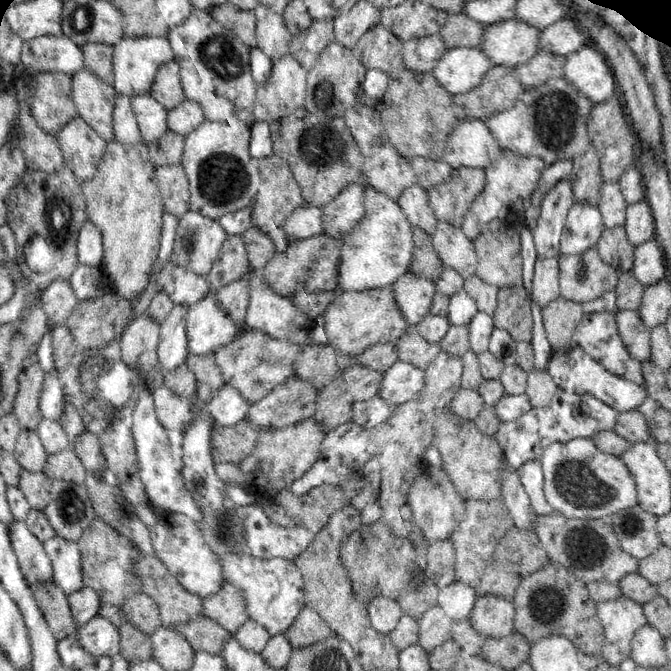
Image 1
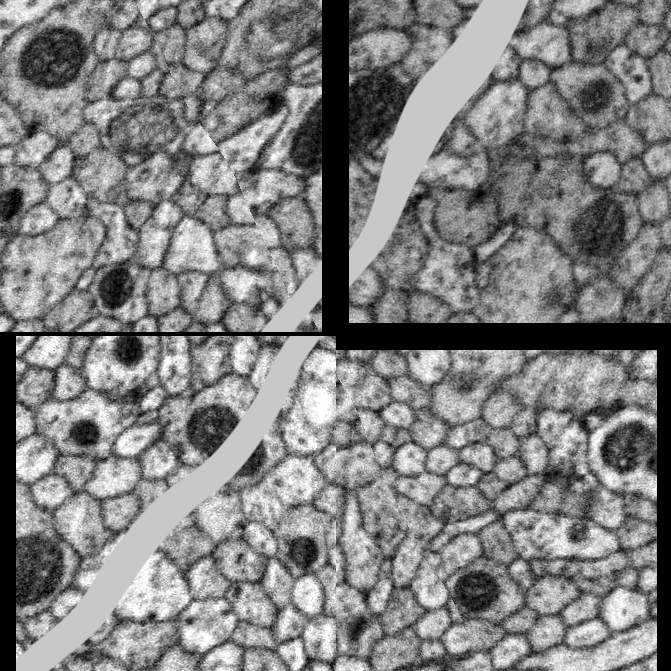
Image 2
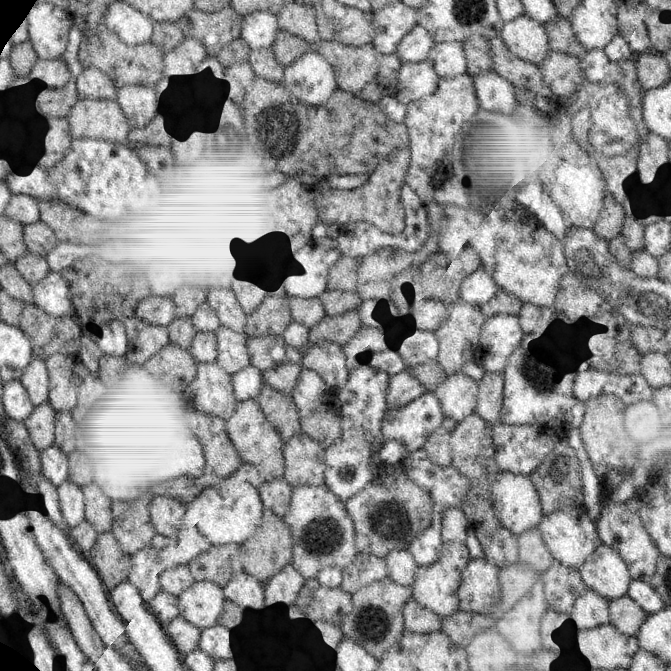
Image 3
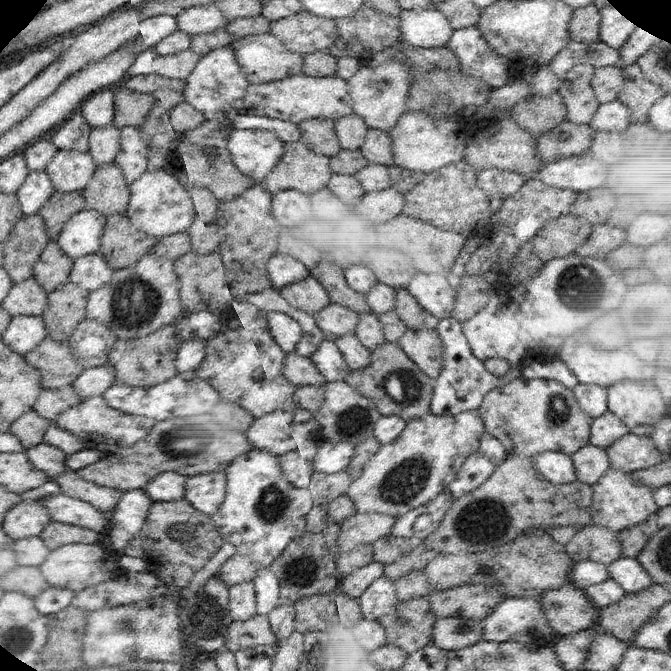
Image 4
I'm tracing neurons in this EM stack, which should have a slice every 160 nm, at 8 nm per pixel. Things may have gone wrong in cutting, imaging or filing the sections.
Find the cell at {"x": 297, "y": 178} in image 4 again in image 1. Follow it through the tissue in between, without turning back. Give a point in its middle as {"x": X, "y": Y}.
{"x": 484, "y": 295}

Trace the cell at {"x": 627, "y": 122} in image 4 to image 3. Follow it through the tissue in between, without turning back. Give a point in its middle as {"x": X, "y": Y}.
{"x": 139, "y": 102}

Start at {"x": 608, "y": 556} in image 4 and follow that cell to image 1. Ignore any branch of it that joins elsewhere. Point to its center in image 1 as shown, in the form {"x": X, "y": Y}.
{"x": 141, "y": 612}

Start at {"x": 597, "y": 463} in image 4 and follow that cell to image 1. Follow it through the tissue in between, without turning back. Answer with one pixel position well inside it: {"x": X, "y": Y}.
{"x": 177, "y": 543}

